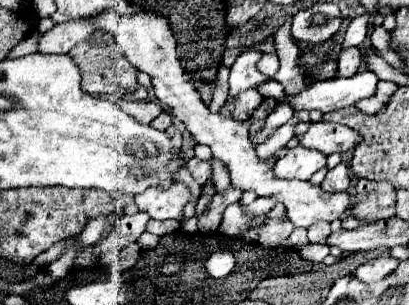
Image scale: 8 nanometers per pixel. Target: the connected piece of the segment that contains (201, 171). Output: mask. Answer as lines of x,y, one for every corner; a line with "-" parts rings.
192,157
190,161
186,161
186,169
192,173
192,177
196,179
196,183
206,183
208,175
210,175
210,161
200,161
196,157

